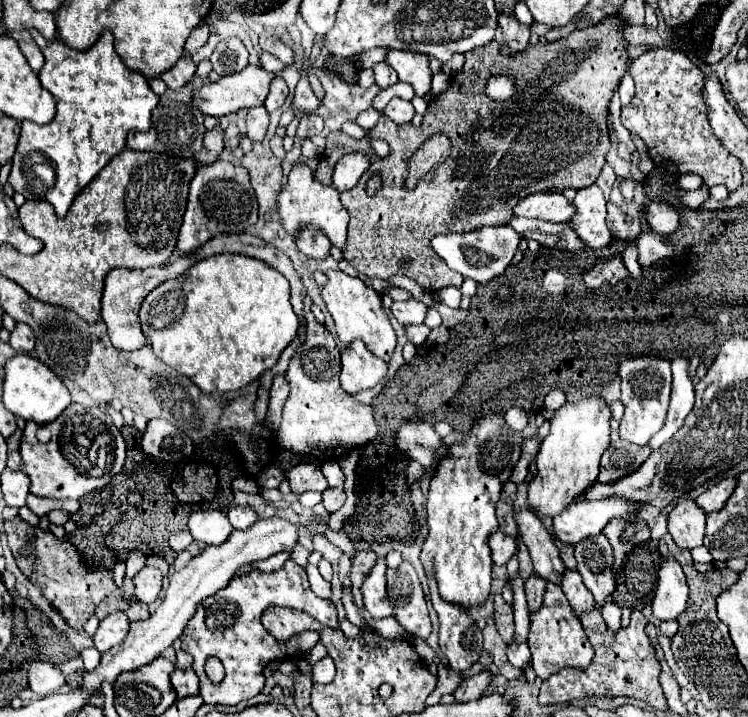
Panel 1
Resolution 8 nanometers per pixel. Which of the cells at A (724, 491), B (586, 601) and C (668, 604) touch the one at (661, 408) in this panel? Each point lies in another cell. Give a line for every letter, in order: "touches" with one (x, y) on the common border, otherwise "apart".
A: apart
B: apart
C: apart

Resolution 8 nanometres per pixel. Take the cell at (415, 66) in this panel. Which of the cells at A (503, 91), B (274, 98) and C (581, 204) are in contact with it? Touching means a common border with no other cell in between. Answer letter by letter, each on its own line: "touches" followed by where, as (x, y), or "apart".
A: apart
B: apart
C: apart

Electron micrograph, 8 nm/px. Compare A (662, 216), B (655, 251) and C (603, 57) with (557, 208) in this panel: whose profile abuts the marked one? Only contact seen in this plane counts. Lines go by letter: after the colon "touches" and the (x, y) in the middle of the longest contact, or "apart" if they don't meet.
A: apart
B: apart
C: touches (532, 193)

